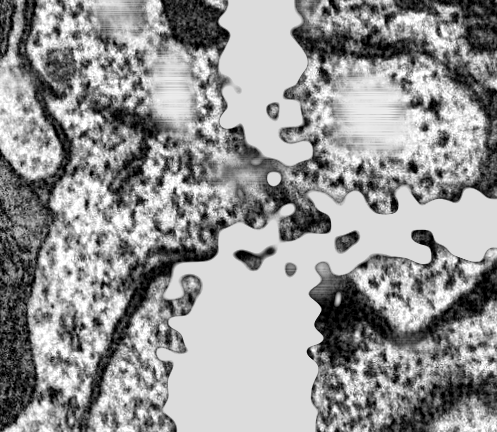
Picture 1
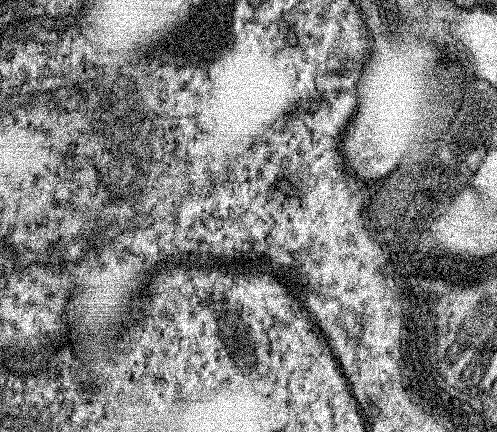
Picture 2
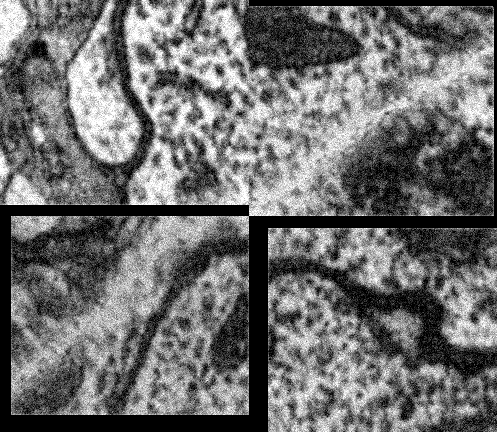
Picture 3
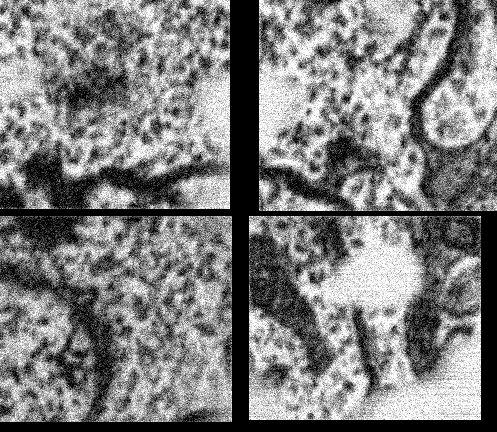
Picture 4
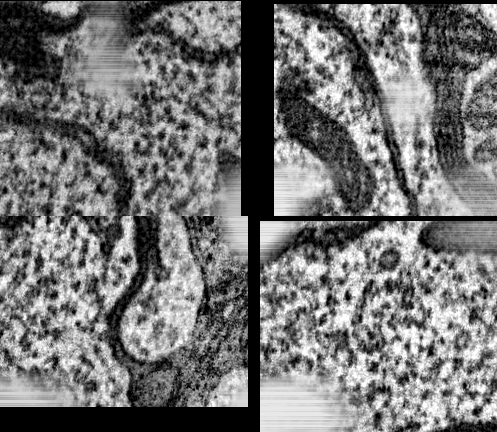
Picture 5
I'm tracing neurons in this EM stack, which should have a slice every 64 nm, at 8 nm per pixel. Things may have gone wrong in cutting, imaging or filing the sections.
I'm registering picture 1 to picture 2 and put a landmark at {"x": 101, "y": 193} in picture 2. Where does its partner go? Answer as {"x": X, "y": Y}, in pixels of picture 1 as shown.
{"x": 315, "y": 164}

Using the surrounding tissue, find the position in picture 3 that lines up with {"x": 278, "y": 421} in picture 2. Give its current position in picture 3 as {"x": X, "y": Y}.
{"x": 204, "y": 410}

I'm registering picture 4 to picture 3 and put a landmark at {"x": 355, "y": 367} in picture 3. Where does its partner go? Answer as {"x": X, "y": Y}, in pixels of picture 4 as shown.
{"x": 158, "y": 261}

